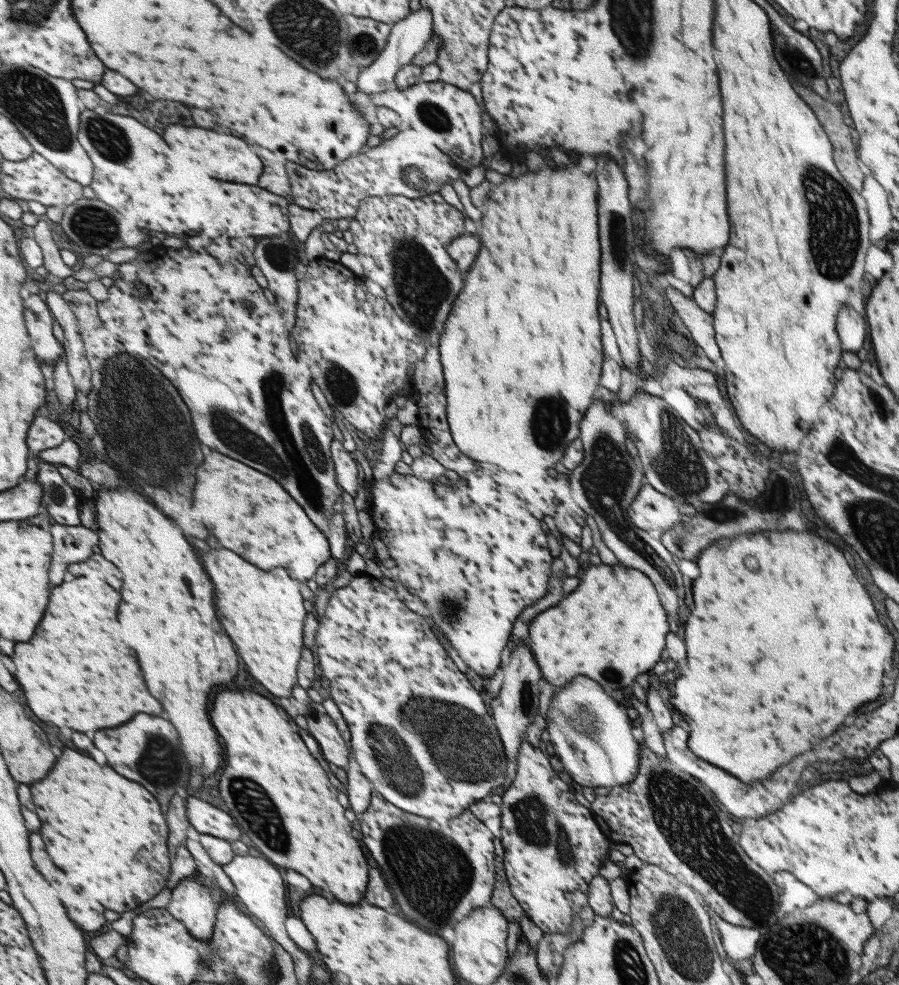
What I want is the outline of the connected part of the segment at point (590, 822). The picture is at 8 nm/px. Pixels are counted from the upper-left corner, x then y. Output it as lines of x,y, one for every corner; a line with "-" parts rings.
523,738
517,756
518,772
510,787
502,795
501,833
505,850
504,864
513,897
524,912
543,932
568,932
573,916
583,906
589,906
589,884
598,876
600,868
608,860
610,842
592,812
578,804
572,788
564,784
552,770
542,748

